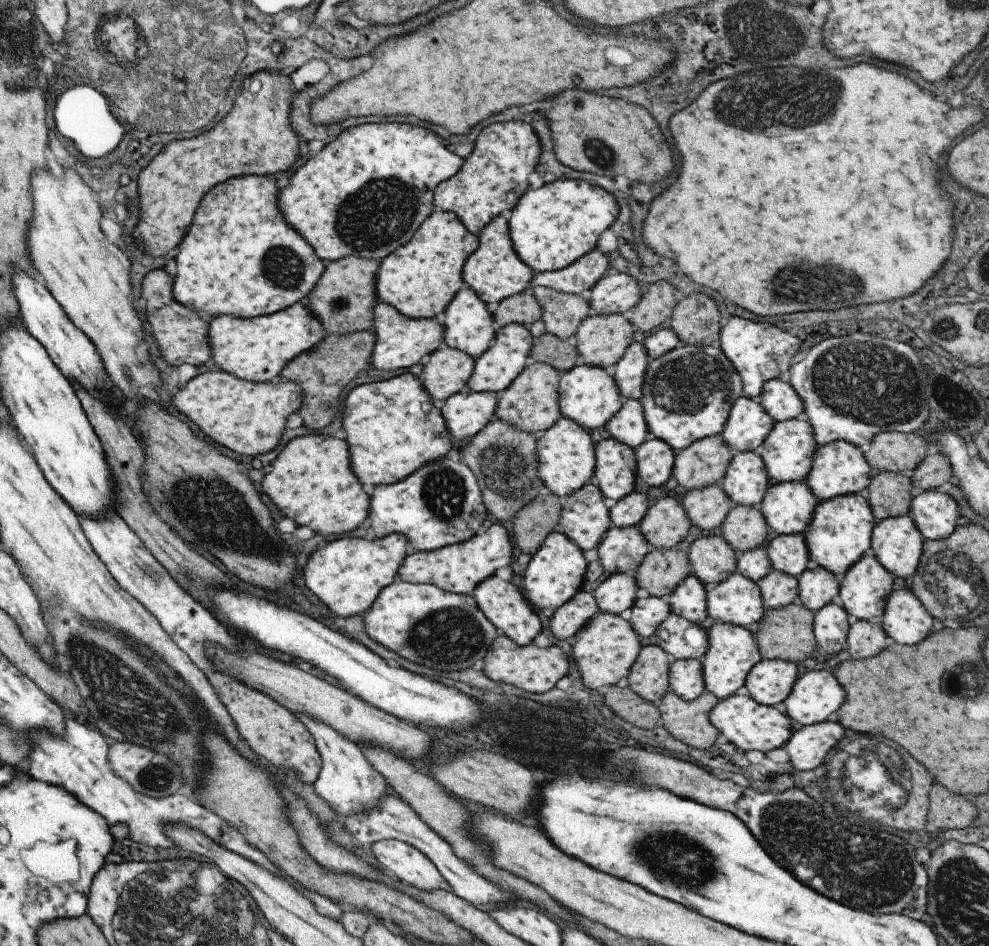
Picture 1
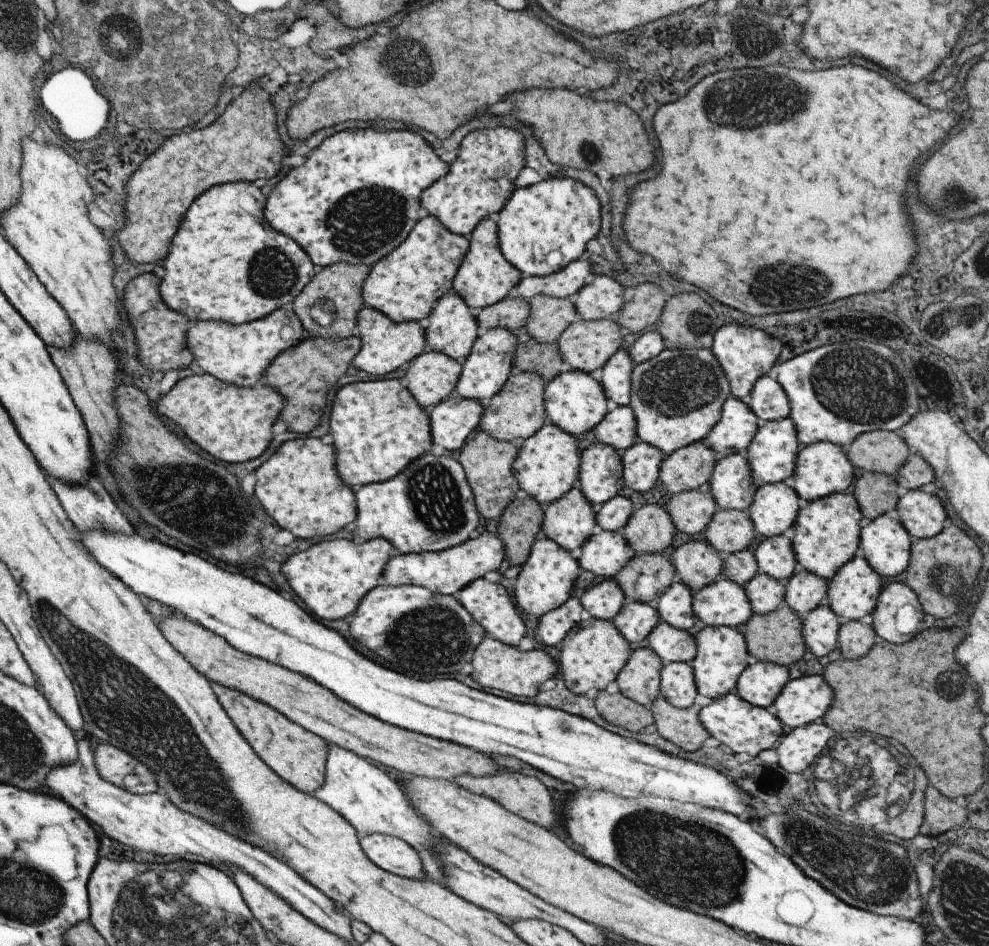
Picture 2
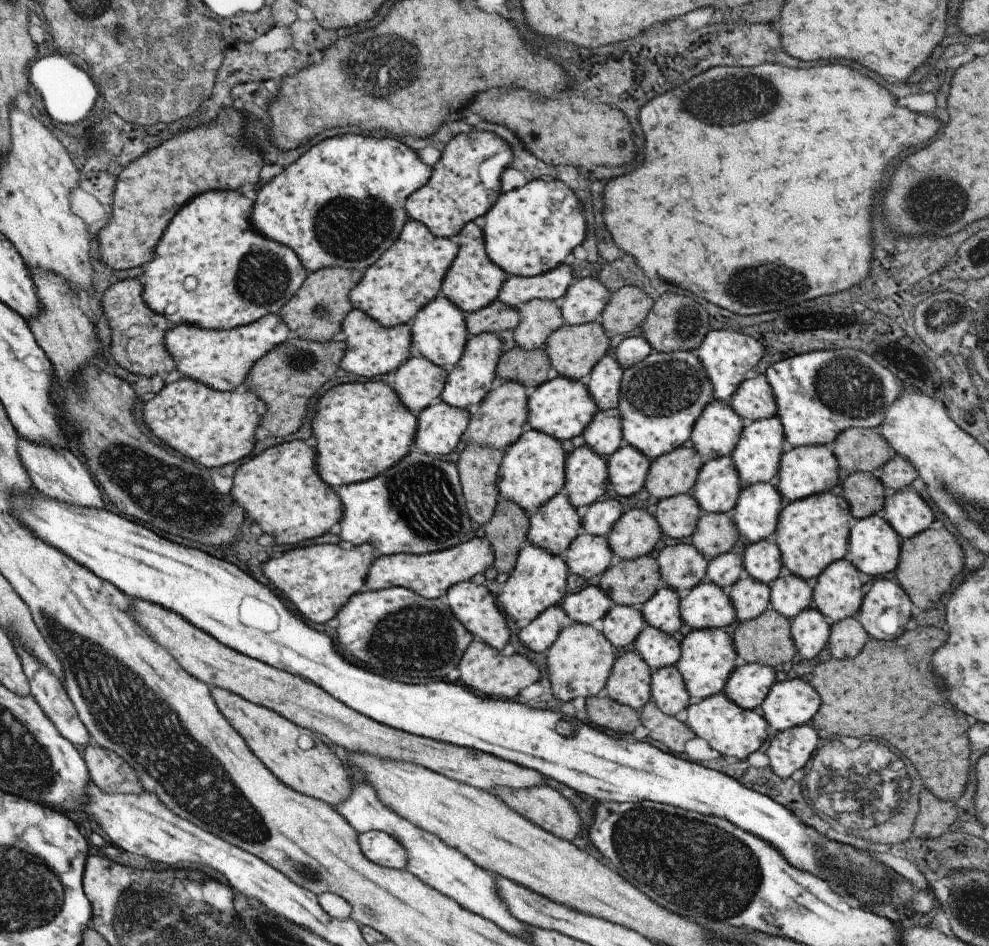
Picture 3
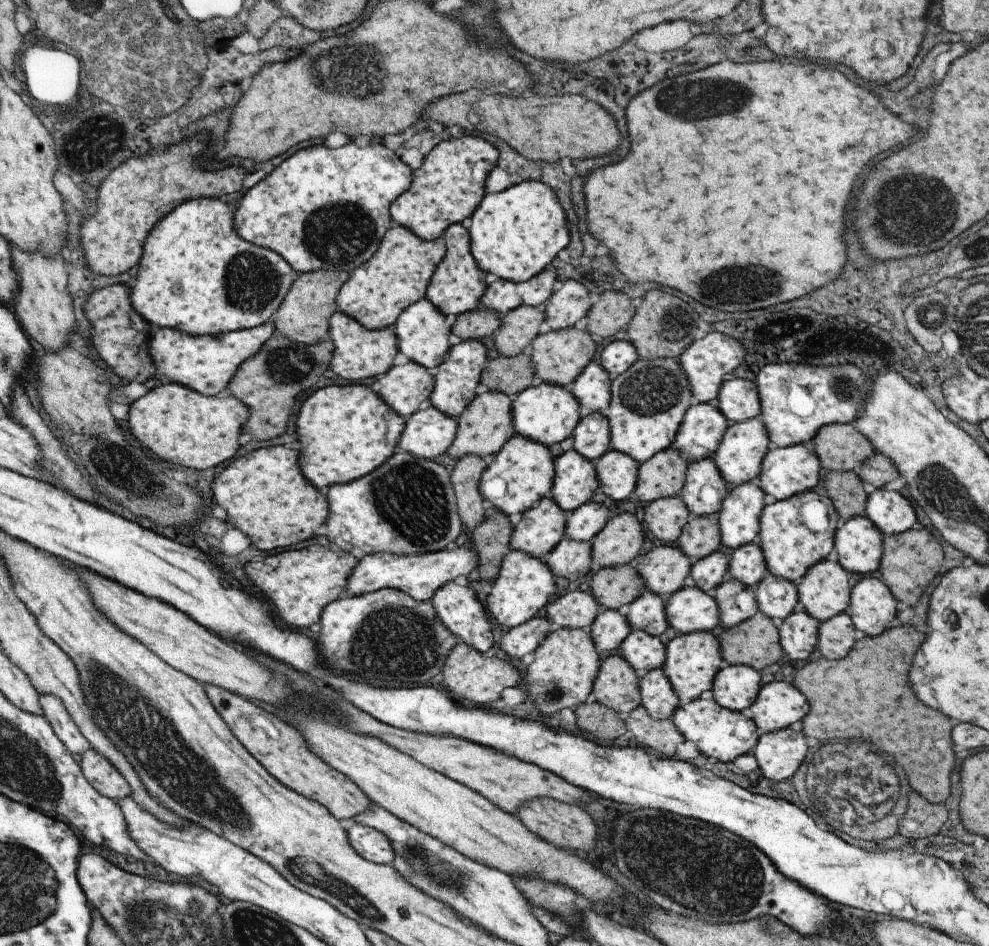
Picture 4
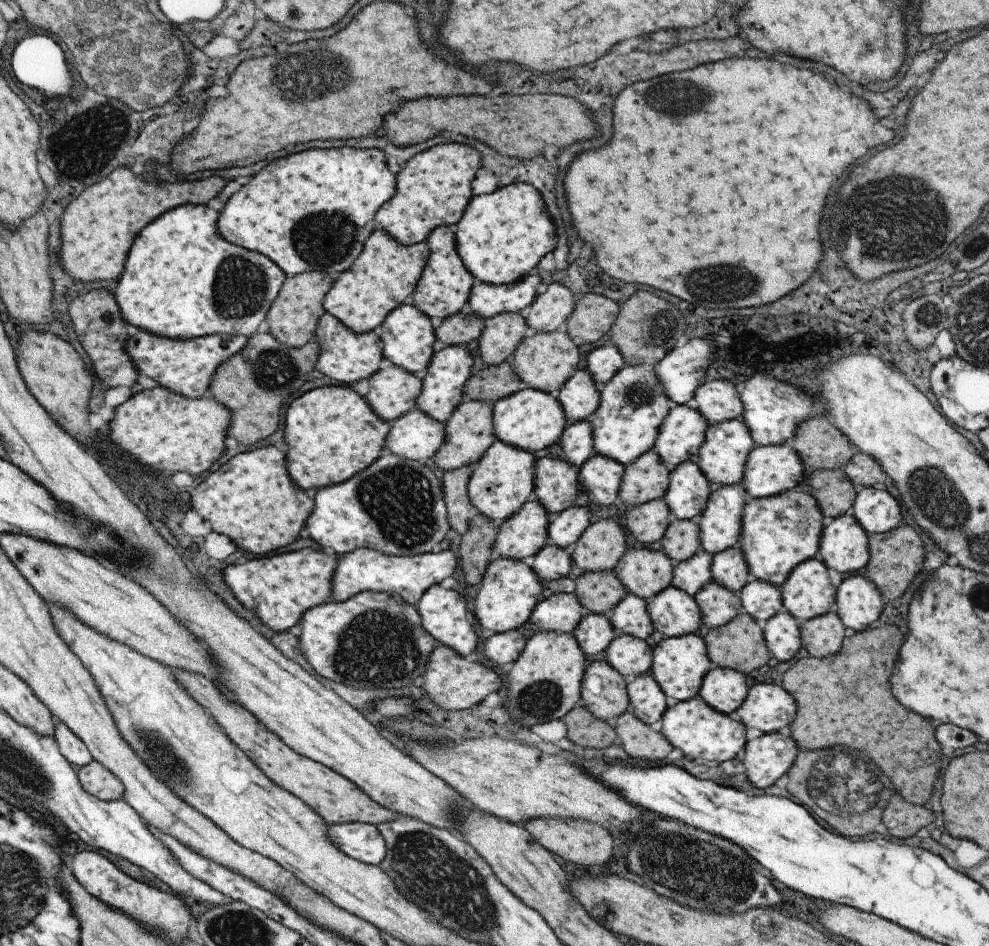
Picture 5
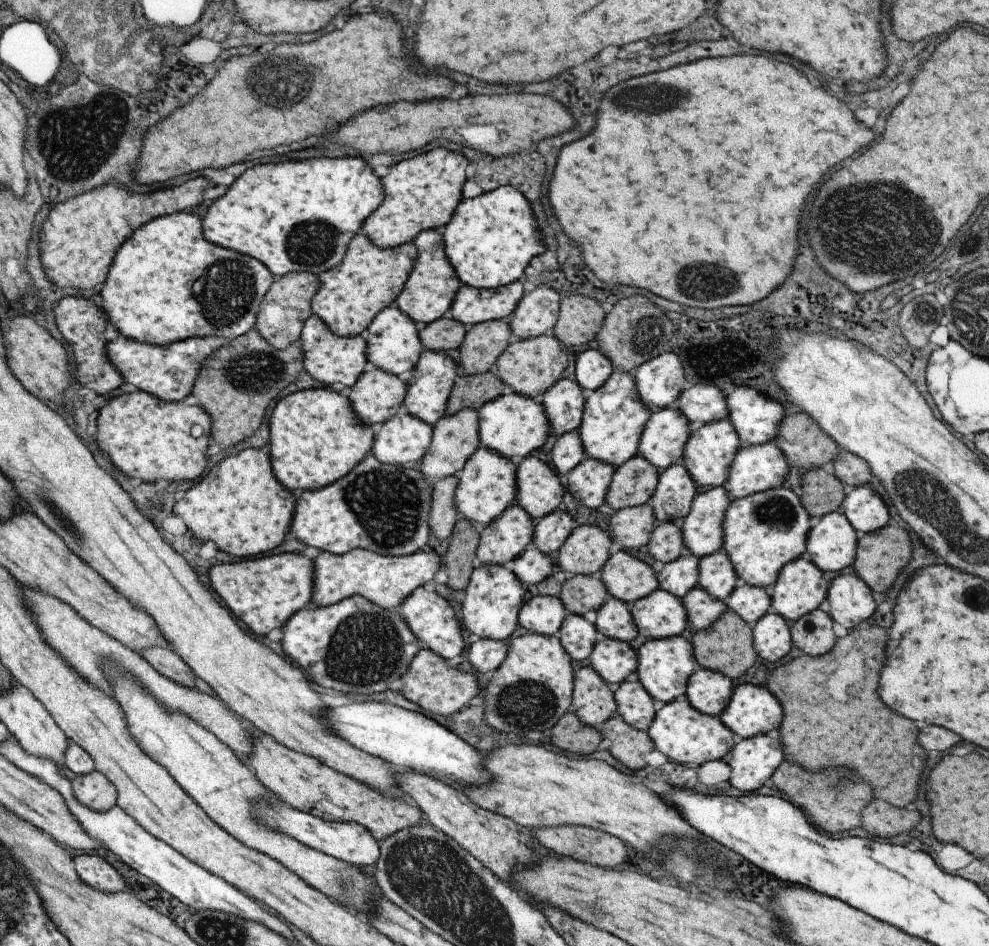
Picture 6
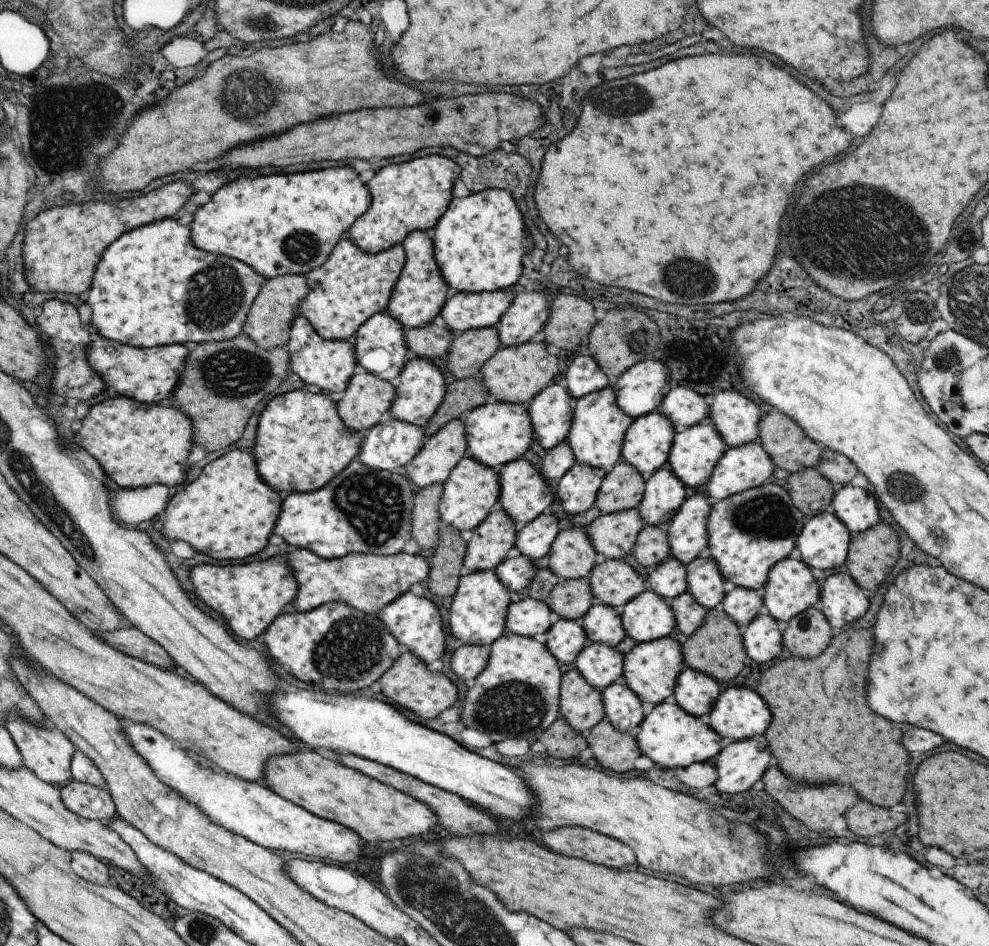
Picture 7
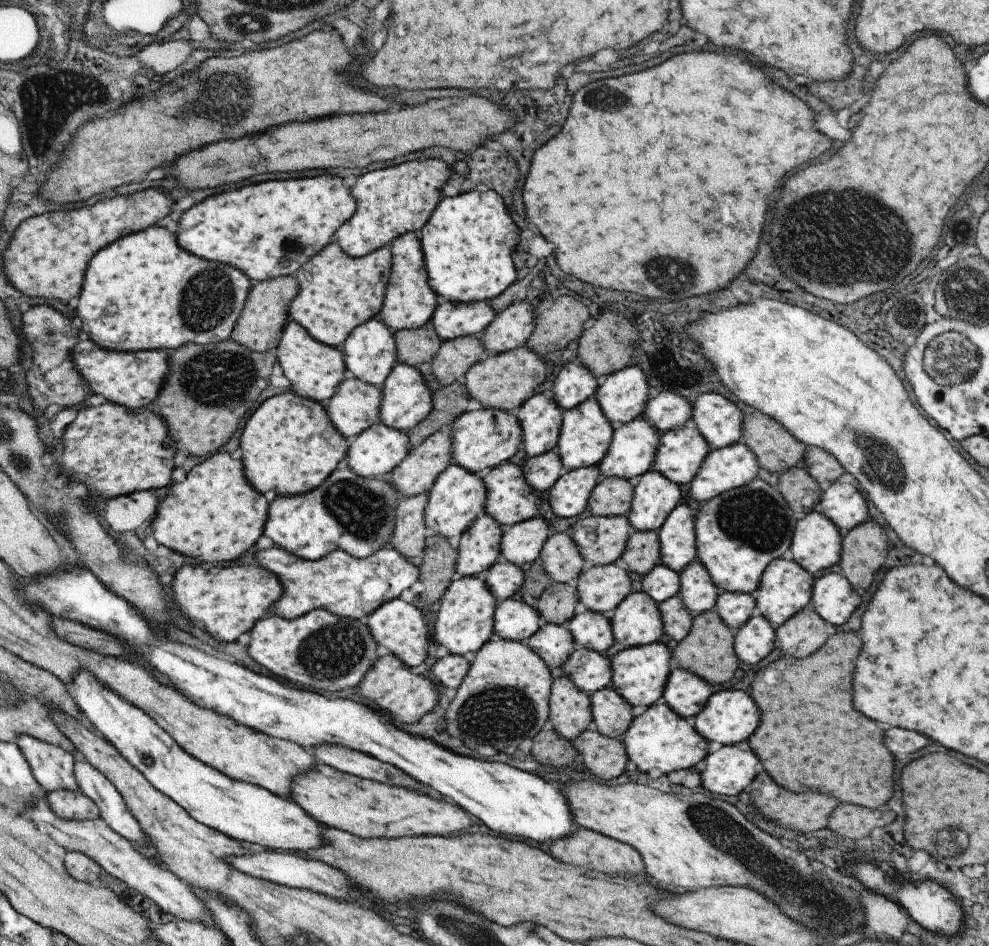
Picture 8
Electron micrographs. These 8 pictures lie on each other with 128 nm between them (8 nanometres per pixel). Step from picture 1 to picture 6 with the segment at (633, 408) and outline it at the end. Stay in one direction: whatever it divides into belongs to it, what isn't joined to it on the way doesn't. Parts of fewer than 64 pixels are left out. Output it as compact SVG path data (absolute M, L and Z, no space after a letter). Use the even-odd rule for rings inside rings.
M577 430L559 434L550 454L551 464L555 468L554 472L563 478L585 457L583 446L581 446L581 438L579 438Z

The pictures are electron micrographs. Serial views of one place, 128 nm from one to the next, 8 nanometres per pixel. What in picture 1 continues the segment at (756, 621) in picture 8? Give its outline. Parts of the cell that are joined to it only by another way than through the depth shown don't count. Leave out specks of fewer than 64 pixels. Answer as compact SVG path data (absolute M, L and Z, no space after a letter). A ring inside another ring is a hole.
M829 603L813 613L813 638L827 654L843 655L849 624L841 606Z

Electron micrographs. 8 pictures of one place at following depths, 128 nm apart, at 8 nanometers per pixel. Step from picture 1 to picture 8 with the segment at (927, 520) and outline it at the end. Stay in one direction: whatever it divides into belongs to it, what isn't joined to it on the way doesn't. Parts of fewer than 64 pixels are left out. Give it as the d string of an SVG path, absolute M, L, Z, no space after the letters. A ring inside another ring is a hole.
M834 482L822 488L817 509L844 533L869 520L865 501L861 492L851 484Z

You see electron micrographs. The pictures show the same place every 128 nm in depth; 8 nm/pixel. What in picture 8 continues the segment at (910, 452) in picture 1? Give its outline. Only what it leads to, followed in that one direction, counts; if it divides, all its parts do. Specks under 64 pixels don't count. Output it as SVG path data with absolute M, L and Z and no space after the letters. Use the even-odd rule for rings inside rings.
M759 412L744 415L741 434L741 442L753 452L759 468L767 472L780 473L800 465L807 447L781 424Z

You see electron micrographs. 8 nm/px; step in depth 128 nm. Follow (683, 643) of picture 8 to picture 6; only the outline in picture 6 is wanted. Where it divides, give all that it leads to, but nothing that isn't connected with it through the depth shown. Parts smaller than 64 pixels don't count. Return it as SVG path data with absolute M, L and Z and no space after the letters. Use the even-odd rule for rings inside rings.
M725 611L711 626L692 631L691 646L696 665L721 672L729 678L739 678L753 666L757 652L751 646L751 626L743 622L735 612Z

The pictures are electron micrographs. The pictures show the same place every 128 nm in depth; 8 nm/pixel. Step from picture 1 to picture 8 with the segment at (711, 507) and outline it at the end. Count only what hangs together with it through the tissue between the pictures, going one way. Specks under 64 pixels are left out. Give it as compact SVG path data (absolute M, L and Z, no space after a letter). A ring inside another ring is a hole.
M590 515L577 520L568 530L586 566L614 563L623 554L631 532L626 515Z

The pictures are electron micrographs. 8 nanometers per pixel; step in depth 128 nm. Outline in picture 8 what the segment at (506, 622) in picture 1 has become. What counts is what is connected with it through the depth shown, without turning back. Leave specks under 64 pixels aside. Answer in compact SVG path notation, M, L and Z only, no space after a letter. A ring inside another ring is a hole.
M399 598L384 602L365 618L369 634L377 646L383 646L405 666L418 666L427 657L431 628L427 626L423 608Z

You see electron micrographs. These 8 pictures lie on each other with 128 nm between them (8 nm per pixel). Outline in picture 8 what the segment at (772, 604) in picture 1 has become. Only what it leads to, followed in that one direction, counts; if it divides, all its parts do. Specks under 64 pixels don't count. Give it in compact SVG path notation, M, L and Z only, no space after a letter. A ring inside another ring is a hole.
M676 593L671 598L658 603L657 608L663 622L663 633L677 643L683 640L691 628L693 616L683 606L679 594Z

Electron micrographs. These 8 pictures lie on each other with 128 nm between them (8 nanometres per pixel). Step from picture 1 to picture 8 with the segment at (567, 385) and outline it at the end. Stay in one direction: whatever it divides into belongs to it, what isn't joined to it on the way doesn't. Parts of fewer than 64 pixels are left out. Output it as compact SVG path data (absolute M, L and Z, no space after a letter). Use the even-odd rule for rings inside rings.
M479 407L460 414L453 421L451 434L452 462L467 472L479 472L507 462L521 449L521 428L514 412Z

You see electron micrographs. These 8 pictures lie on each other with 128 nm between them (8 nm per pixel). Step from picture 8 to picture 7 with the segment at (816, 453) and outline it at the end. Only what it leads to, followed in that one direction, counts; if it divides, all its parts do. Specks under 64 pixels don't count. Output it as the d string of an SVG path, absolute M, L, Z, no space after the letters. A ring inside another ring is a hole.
M824 448L819 458L819 464L814 466L815 470L826 478L830 484L846 485L847 482L854 480L858 476L857 468L849 462L848 458L843 457L831 449Z

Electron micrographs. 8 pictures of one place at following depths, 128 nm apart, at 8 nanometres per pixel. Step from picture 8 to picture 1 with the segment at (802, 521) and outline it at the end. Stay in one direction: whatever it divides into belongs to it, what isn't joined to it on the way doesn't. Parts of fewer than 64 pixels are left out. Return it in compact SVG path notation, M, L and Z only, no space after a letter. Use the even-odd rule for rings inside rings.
M909 514L876 522L871 530L871 550L875 560L893 577L911 576L917 568L923 536Z

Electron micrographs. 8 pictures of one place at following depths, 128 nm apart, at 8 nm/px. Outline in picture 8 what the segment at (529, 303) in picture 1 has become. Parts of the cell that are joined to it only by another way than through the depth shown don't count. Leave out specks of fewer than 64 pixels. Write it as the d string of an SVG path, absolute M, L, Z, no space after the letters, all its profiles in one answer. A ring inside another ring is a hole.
M425 322L416 329L401 329L393 332L397 363L409 364L413 368L423 362L430 362L439 350L442 341L437 338L431 322Z

